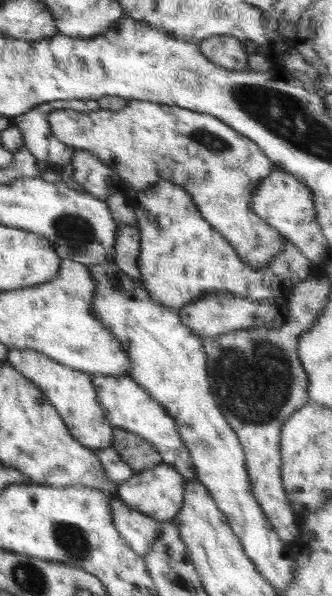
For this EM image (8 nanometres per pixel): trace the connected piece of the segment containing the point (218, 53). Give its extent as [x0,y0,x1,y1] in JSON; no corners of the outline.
[198,36,250,70]

